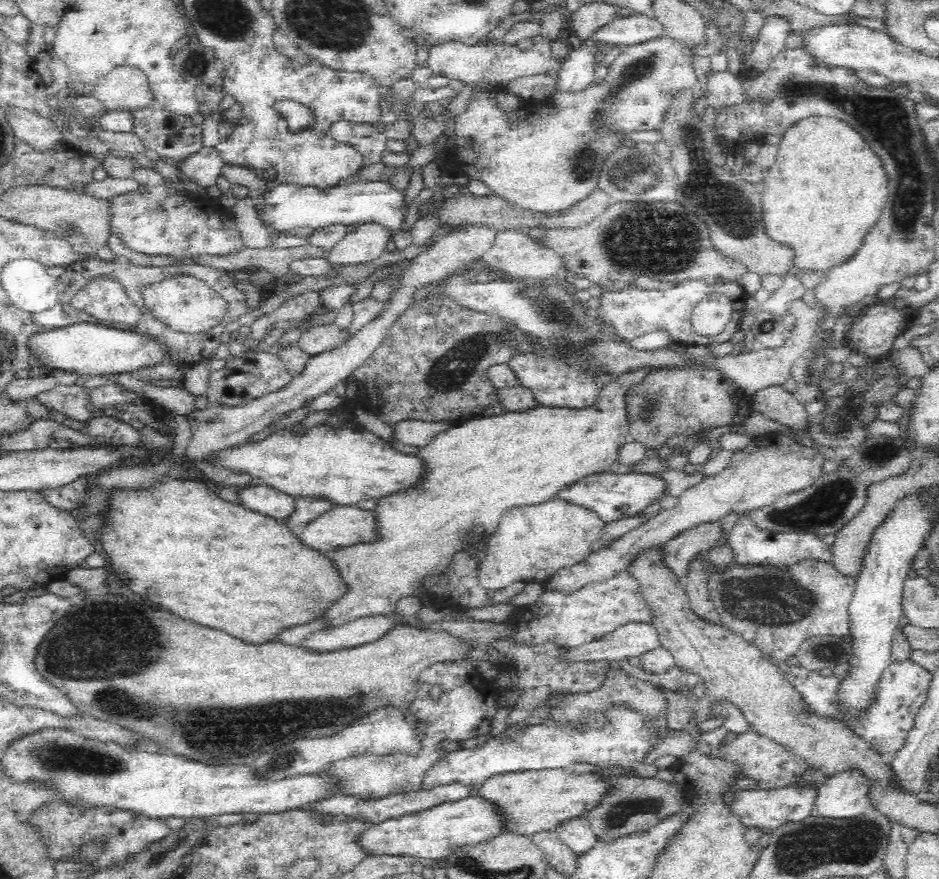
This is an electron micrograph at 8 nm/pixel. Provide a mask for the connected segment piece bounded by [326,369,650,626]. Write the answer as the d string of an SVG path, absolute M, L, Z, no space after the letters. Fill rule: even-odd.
M640 369L633 371L632 373L626 373L616 381L605 382L602 390L599 392L598 399L594 405L584 408L568 408L568 407L546 407L538 405L537 407L518 410L518 412L506 411L496 416L486 416L482 418L475 418L464 421L460 424L454 424L446 432L441 432L438 436L435 436L426 446L419 448L418 456L425 460L425 463L429 468L429 475L423 482L421 487L410 489L406 492L399 492L392 496L378 500L378 506L375 508L375 513L379 522L379 533L381 534L381 541L376 544L355 544L346 548L341 548L333 552L332 559L337 565L337 569L341 572L342 579L350 586L350 594L344 596L338 604L334 604L334 607L330 608L327 612L328 618L331 620L331 626L342 625L343 623L351 622L359 617L386 615L390 616L396 611L396 603L403 597L408 595L421 596L421 583L424 576L430 576L430 574L438 574L438 572L444 572L444 568L448 566L452 554L456 550L465 549L469 543L471 543L472 530L480 524L484 526L487 537L494 532L494 528L498 526L502 512L506 508L514 508L514 506L526 506L526 504L538 504L540 502L549 501L554 494L558 492L560 488L566 488L570 484L574 484L591 474L606 473L610 467L617 462L619 457L619 450L630 440L630 427L631 422L627 411L627 405L625 400L625 394L627 390L636 382L636 380L642 379L642 376L650 372L650 369Z

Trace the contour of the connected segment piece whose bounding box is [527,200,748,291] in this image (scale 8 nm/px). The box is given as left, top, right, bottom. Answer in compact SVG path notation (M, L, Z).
M677 200L645 204L640 201L612 202L586 226L531 227L527 231L534 240L560 255L568 263L568 271L599 284L604 291L622 288L620 270L628 270L634 276L650 276L663 285L686 278L720 284L737 281L748 271L736 259L718 252L708 225L689 207L684 208Z

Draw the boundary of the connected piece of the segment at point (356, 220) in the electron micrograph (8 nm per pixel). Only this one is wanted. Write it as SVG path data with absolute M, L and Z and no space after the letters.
M268 181L267 191L262 202L257 203L257 210L263 224L276 228L275 235L281 230L310 227L324 228L335 224L362 224L362 222L381 222L391 228L392 232L402 228L408 212L406 192L394 188L388 181L358 181L350 186L336 186L326 192L314 188L298 186L281 186Z

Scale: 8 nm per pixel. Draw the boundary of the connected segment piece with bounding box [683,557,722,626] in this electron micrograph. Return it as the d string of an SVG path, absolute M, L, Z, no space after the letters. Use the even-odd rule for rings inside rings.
M700 557L691 562L688 575L683 582L690 609L698 616L698 619L706 622L709 626L716 626L716 624L721 626L721 617L709 600L707 580L705 580L704 573L702 573Z

